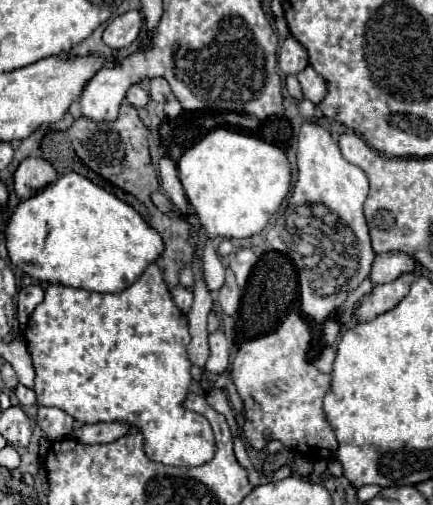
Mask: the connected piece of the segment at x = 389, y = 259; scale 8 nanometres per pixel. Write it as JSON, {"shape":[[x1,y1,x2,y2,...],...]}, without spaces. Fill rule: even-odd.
{"shape":[[381,253,375,257,369,279,373,285,383,285,395,281,401,273,415,269,415,259,407,257,405,253]]}

